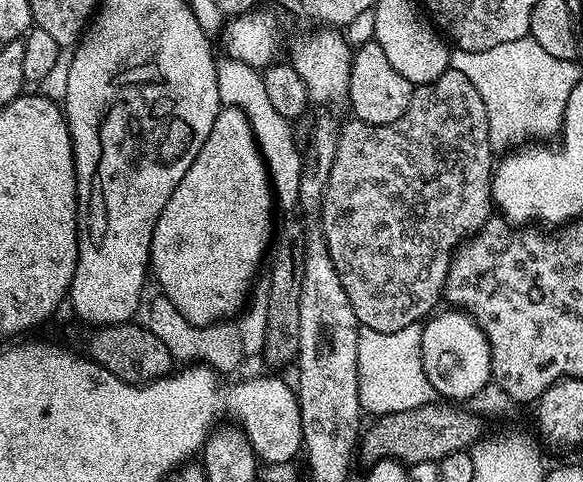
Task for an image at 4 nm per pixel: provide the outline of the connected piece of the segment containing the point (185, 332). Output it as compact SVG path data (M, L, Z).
M157 295L152 301L145 319L146 328L162 340L176 362L185 365L190 363L208 365L222 375L234 374L231 372L242 363L245 353L243 335L233 323L224 321L209 325L191 324L164 295Z

